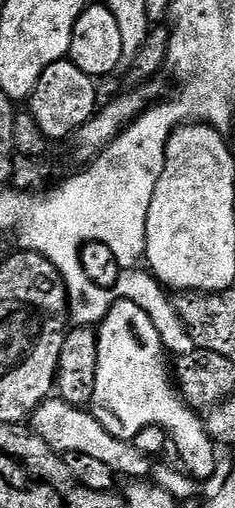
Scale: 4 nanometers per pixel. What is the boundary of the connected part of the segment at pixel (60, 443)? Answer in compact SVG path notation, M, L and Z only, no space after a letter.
M50 397L38 405L31 416L31 429L52 451L64 457L67 453L87 453L90 457L105 462L119 477L126 475L129 481L145 481L151 475L150 456L139 453L132 442L116 439L96 420L92 411L84 407L73 407L60 397Z

